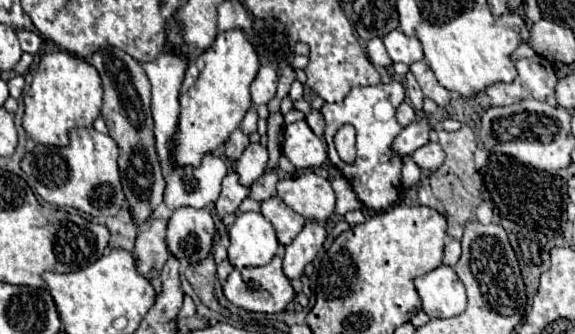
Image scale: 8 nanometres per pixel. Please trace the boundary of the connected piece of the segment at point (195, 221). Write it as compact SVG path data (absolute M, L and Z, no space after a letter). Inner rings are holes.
M179 207L167 223L167 247L177 259L199 263L211 251L215 221L209 211Z

